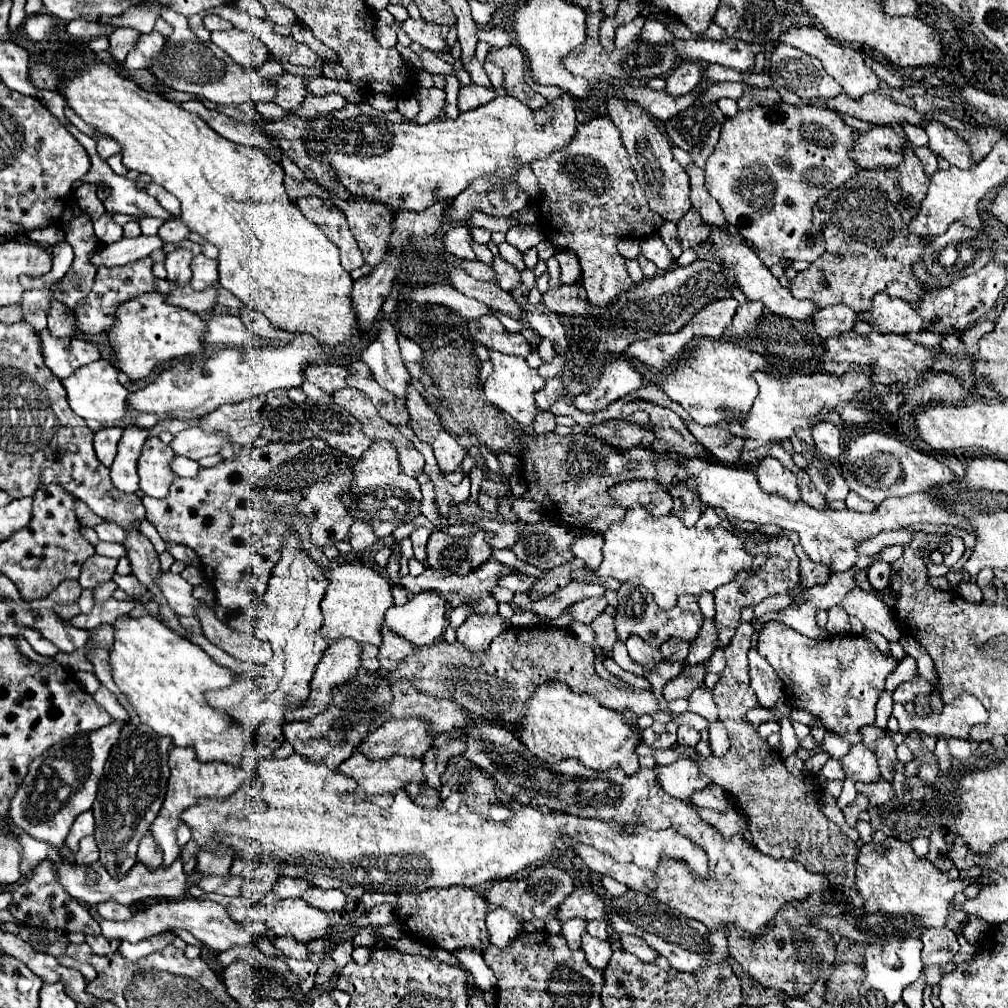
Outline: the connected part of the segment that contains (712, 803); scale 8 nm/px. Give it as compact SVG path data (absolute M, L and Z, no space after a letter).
M707 785L705 789L701 791L695 791L689 799L695 807L709 807L709 809L715 809L715 811L727 811L729 809L729 799L725 795L725 791L717 785Z

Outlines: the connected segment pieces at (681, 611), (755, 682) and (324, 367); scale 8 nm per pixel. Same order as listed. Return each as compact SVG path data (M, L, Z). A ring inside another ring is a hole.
M623 583L619 589L619 605L615 613L615 631L619 641L627 641L631 635L639 635L645 639L651 647L659 647L669 637L679 639L695 639L699 633L699 627L703 625L703 613L695 601L693 595L683 595L677 599L677 605L669 611L663 611L651 597L651 591L645 587L631 587L629 583Z
M757 649L749 651L749 677L751 689L757 695L757 701L763 707L773 707L779 697L783 697L783 683L773 673L771 665L757 653Z
M311 363L307 365L307 369L303 371L305 379L313 385L317 385L323 393L331 395L333 391L337 389L343 389L347 383L345 383L345 377L349 375L347 367L341 367L341 365L331 365L331 363Z

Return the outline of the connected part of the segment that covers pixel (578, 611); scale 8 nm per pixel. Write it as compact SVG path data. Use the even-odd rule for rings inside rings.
M605 597L583 599L583 601L579 601L579 603L575 603L575 605L571 607L571 613L573 613L575 621L589 625L599 613L603 613L605 607L607 607L607 599L605 599Z

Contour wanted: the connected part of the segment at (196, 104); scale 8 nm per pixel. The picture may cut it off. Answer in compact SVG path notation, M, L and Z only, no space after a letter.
M191 99L191 101L185 101L181 103L179 107L183 107L185 111L191 111L195 115L199 115L215 133L219 133L221 137L233 141L233 143L241 143L241 145L251 145L251 147L257 147L265 153L269 153L269 137L259 131L259 129L253 129L245 123L237 123L235 119L231 117L225 117L223 113L217 113L217 111L211 111L207 109L201 101L197 99Z

